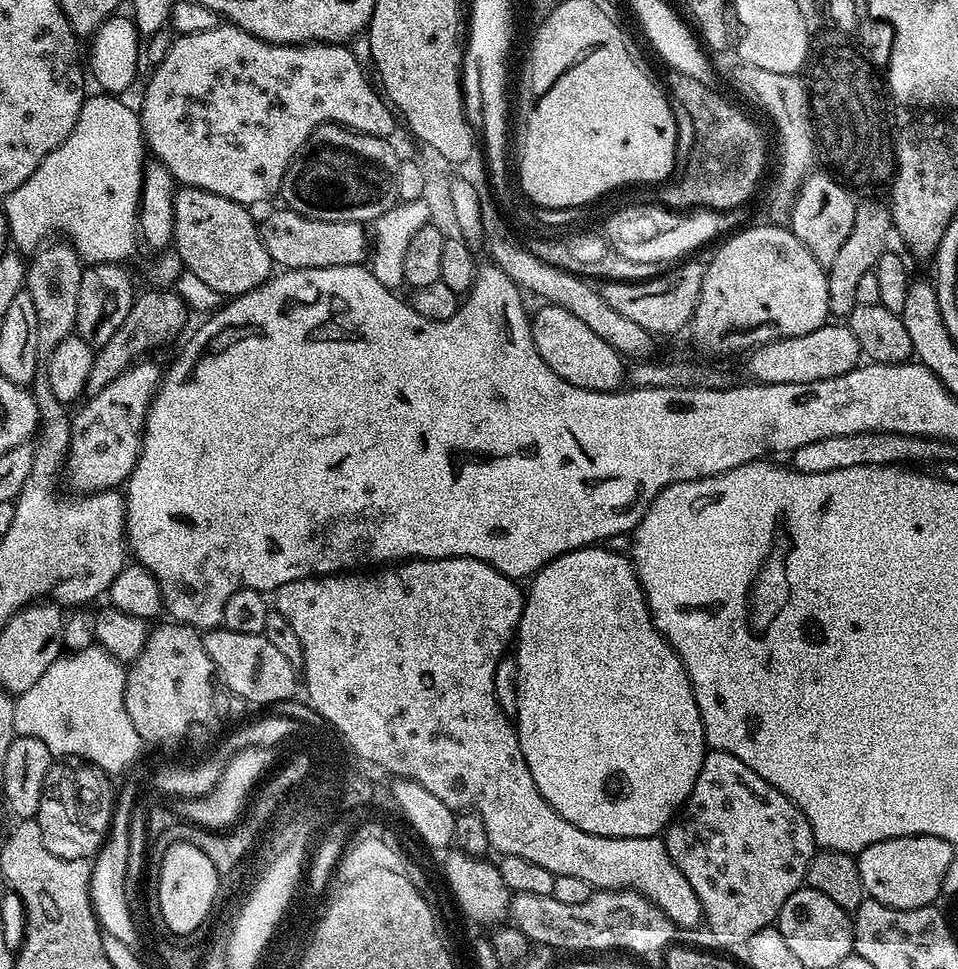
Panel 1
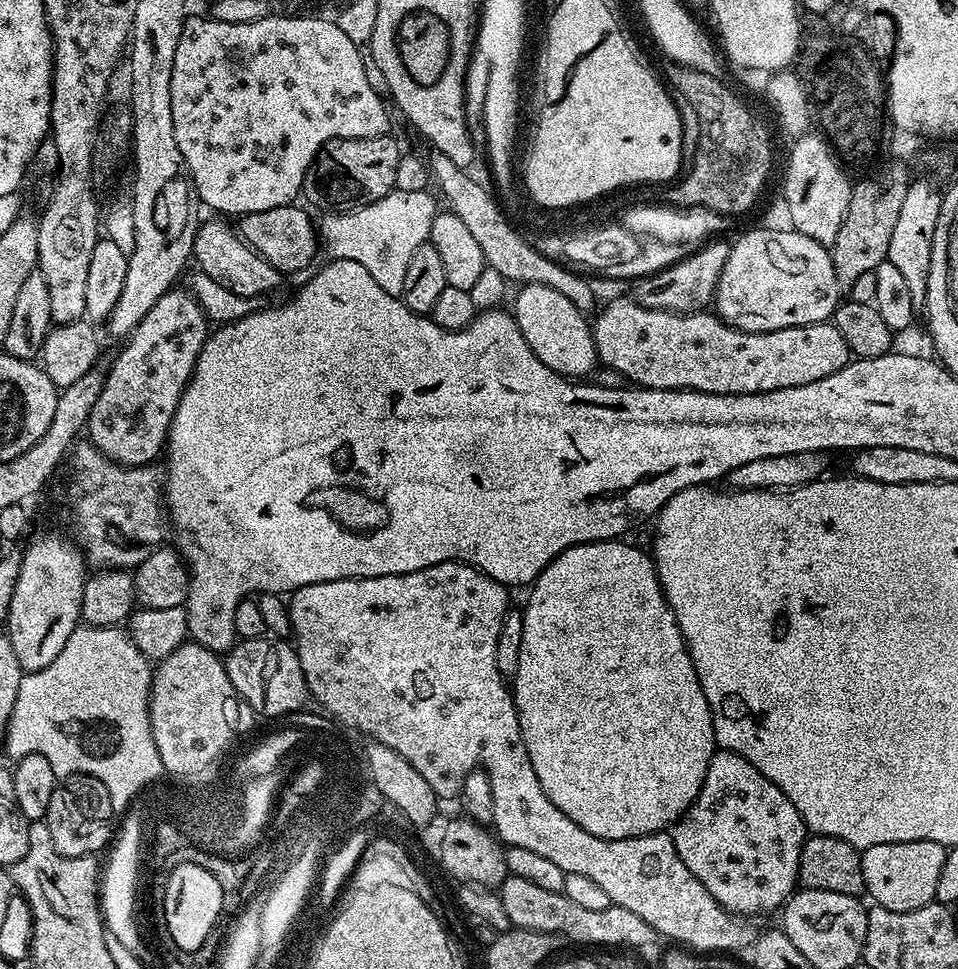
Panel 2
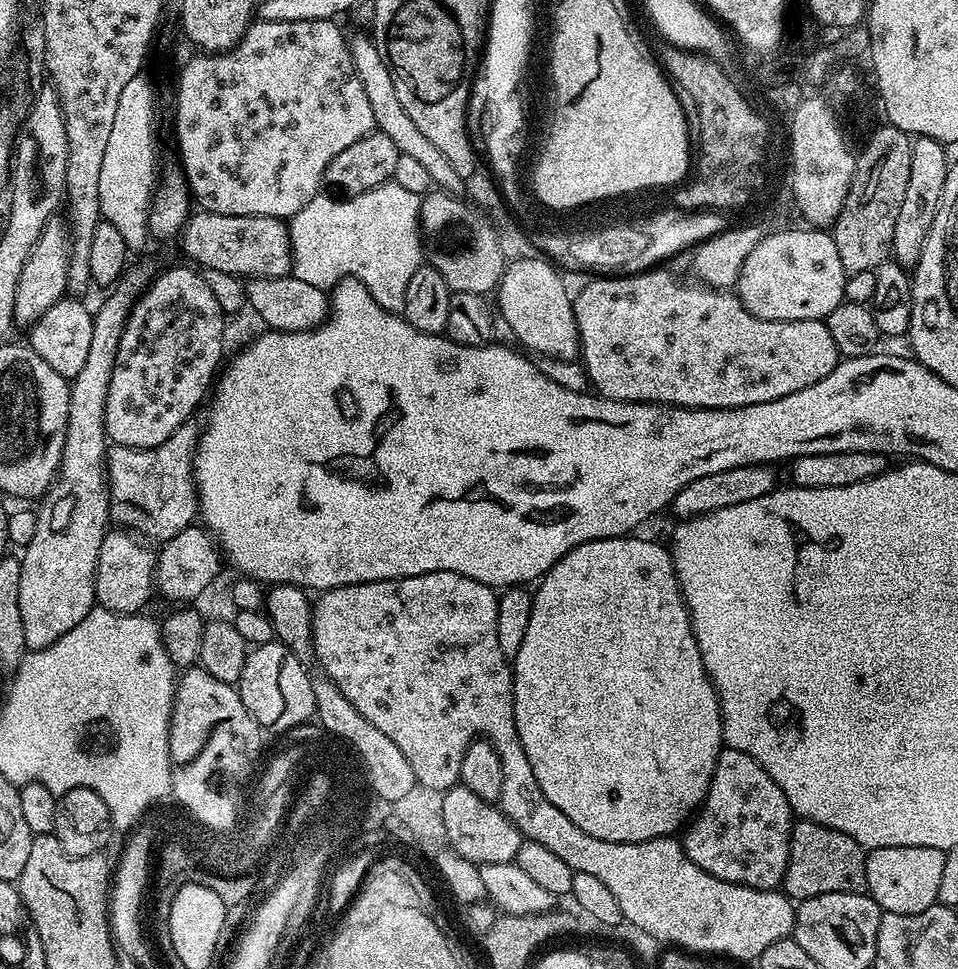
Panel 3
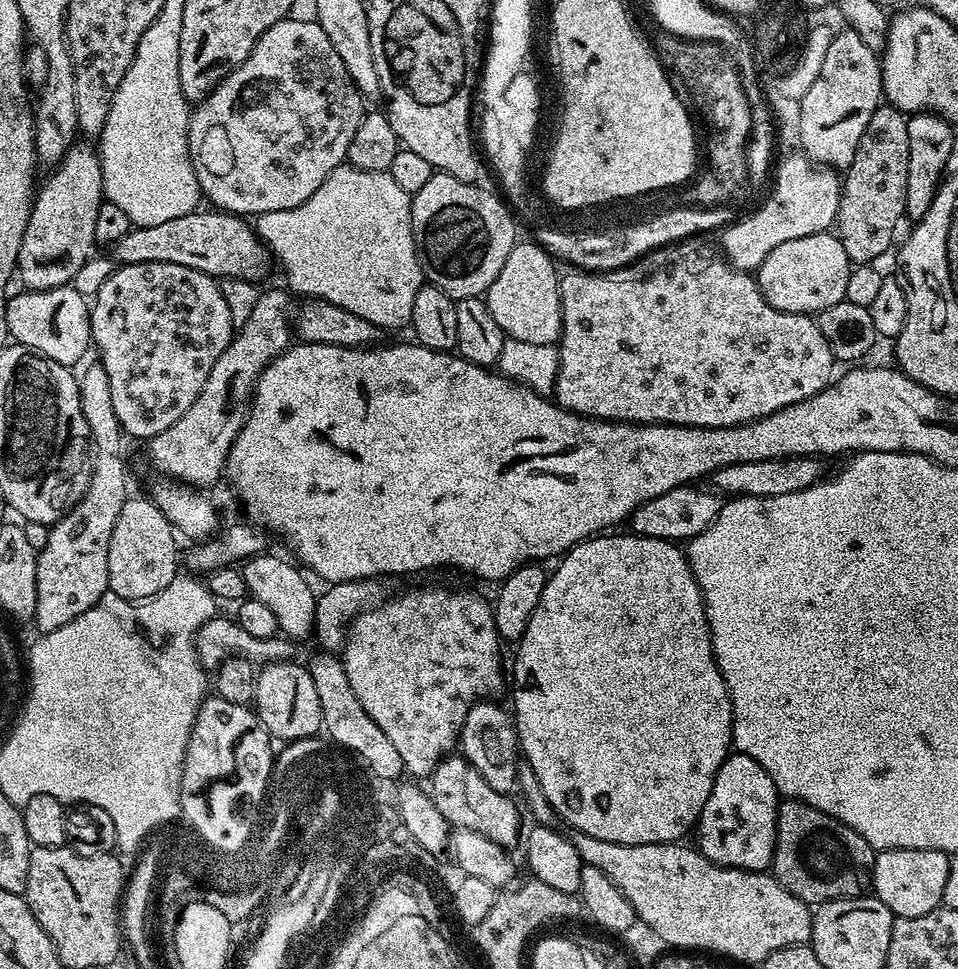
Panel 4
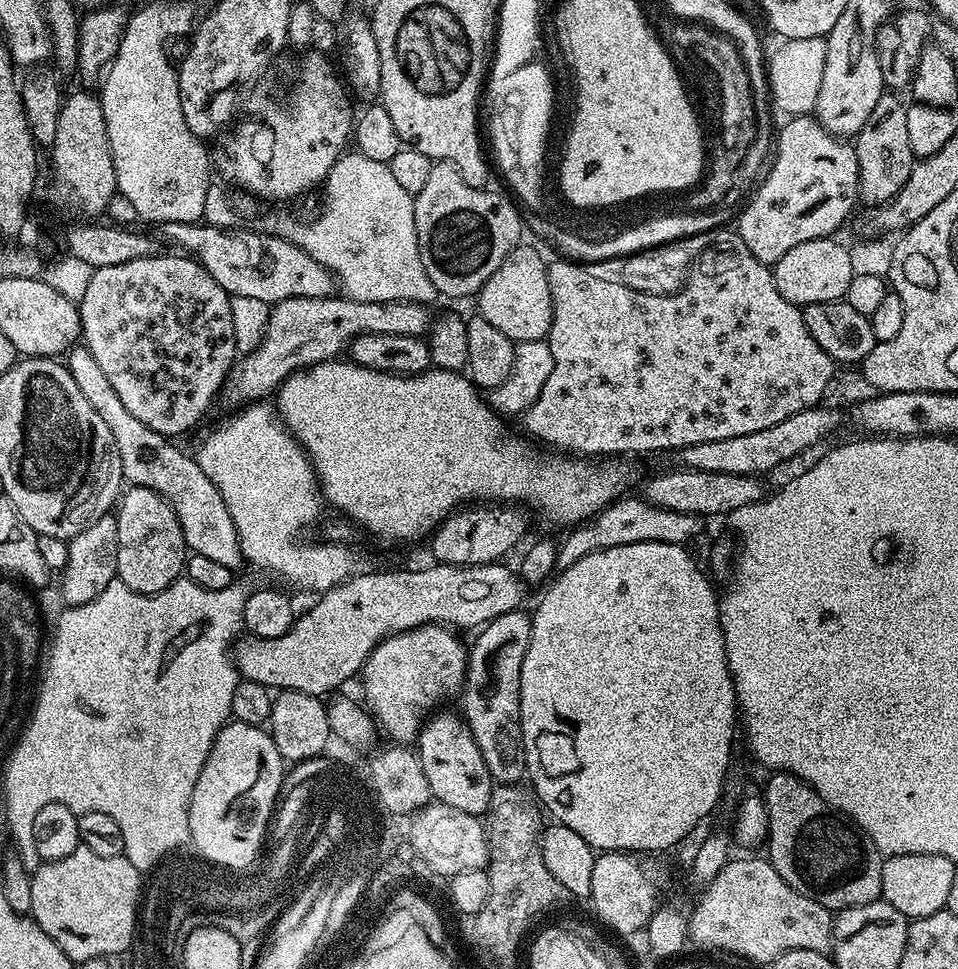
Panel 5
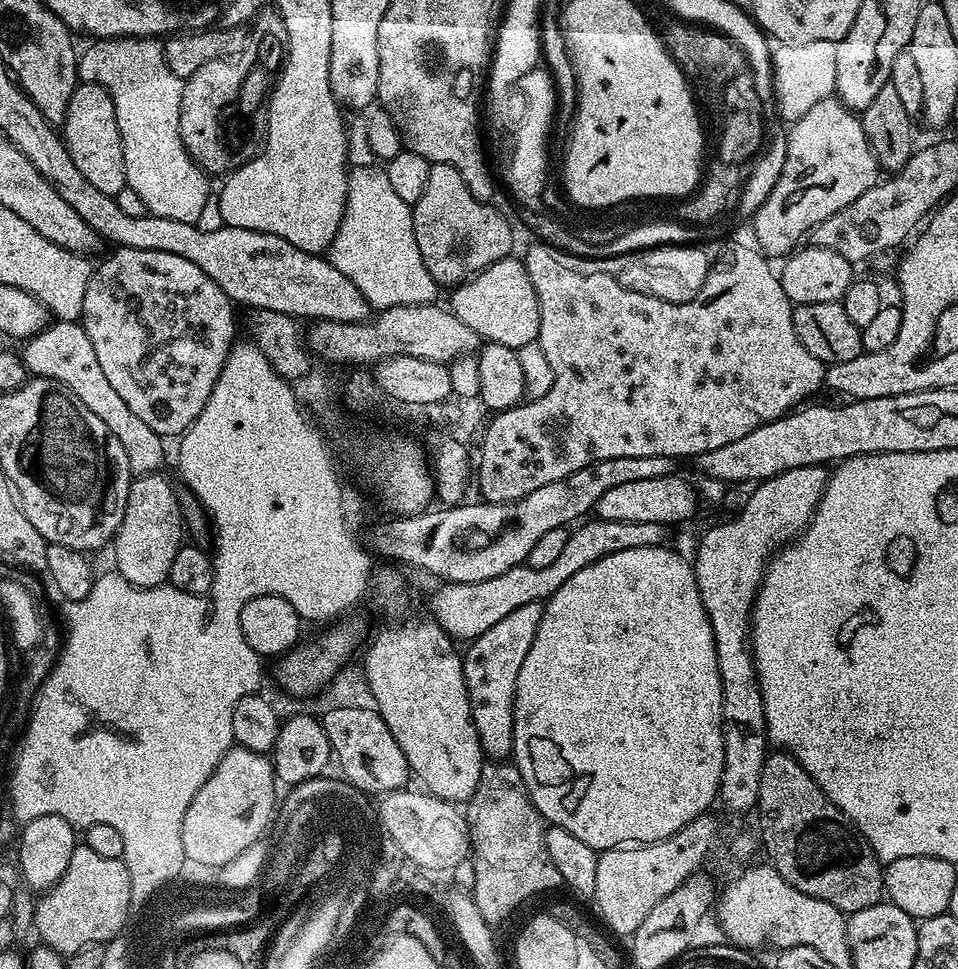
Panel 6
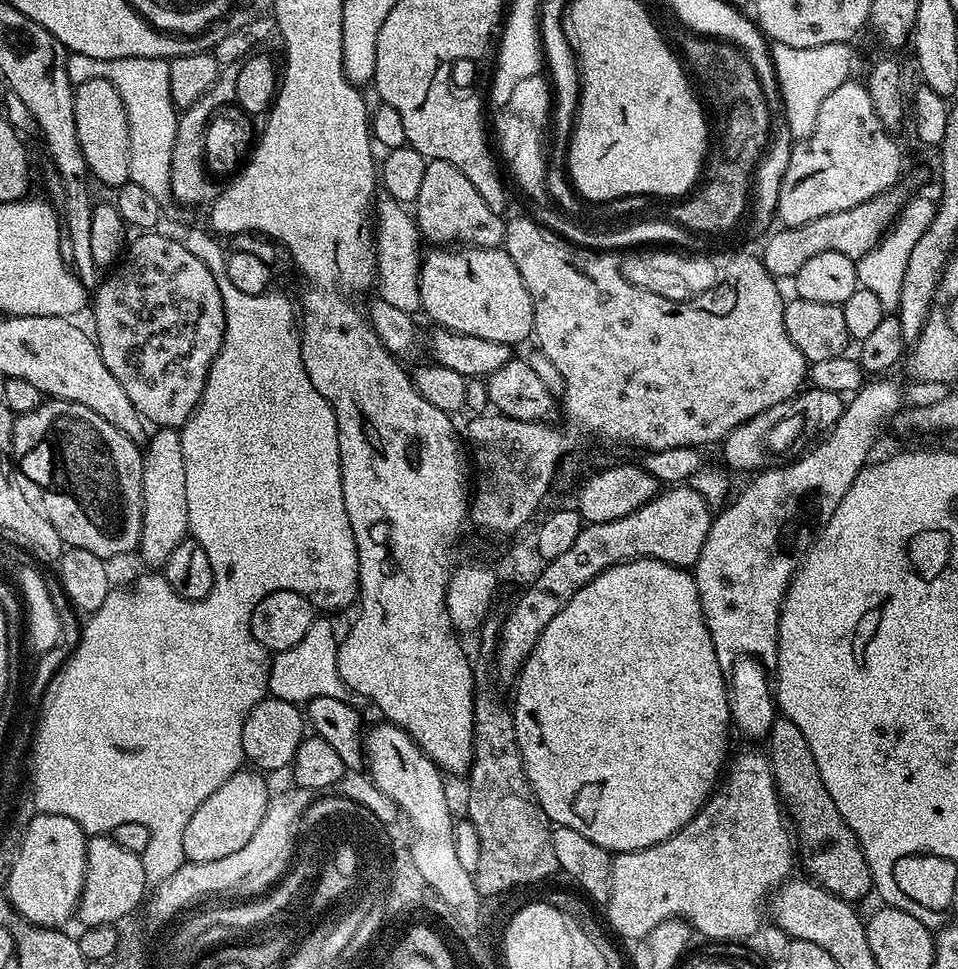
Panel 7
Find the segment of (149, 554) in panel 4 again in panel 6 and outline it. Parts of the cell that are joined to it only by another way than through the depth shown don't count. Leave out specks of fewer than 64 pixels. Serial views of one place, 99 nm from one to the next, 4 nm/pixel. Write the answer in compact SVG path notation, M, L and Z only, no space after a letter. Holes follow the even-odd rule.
M152 472L148 476L135 477L130 486L122 526L114 537L115 571L136 588L159 589L168 580L170 566L174 566L174 554L178 554L185 543L184 532L186 516L182 504L180 508L180 500L164 474Z

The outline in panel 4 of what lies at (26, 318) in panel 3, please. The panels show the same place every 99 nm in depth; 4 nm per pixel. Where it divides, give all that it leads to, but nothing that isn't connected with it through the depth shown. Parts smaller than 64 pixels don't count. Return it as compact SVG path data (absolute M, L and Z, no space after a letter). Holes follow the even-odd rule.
M73 143L62 162L55 165L52 177L43 181L32 201L30 222L22 234L22 250L18 250L18 280L30 292L54 290L71 285L97 247L94 225L98 210L105 203L102 186L100 153L88 144ZM44 188L44 189L43 189Z

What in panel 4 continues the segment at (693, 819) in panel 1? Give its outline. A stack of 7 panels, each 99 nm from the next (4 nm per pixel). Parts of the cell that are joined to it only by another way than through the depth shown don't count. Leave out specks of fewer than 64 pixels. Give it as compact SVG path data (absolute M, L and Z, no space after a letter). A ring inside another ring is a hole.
M733 751L722 762L714 778L714 786L710 786L710 798L706 798L706 806L702 806L702 814L696 819L695 847L710 862L723 868L741 868L747 872L768 872L772 867L776 849L776 827L781 799L770 774L766 774L766 770L762 770L762 766L754 762L754 758Z

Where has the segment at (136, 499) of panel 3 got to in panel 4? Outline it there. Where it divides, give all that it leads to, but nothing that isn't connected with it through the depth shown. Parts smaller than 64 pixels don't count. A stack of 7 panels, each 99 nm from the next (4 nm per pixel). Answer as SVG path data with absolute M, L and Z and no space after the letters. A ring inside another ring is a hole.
M272 288L253 302L248 317L241 324L239 321L226 350L222 350L218 362L214 362L206 378L206 386L202 386L202 394L194 398L194 406L190 406L190 410L170 426L170 430L147 441L148 460L164 475L161 477L171 478L193 490L208 490L204 488L212 488L222 480L228 452L248 421L257 378L274 358L290 347L290 316L288 320L284 313L288 308L289 293L284 292Z

